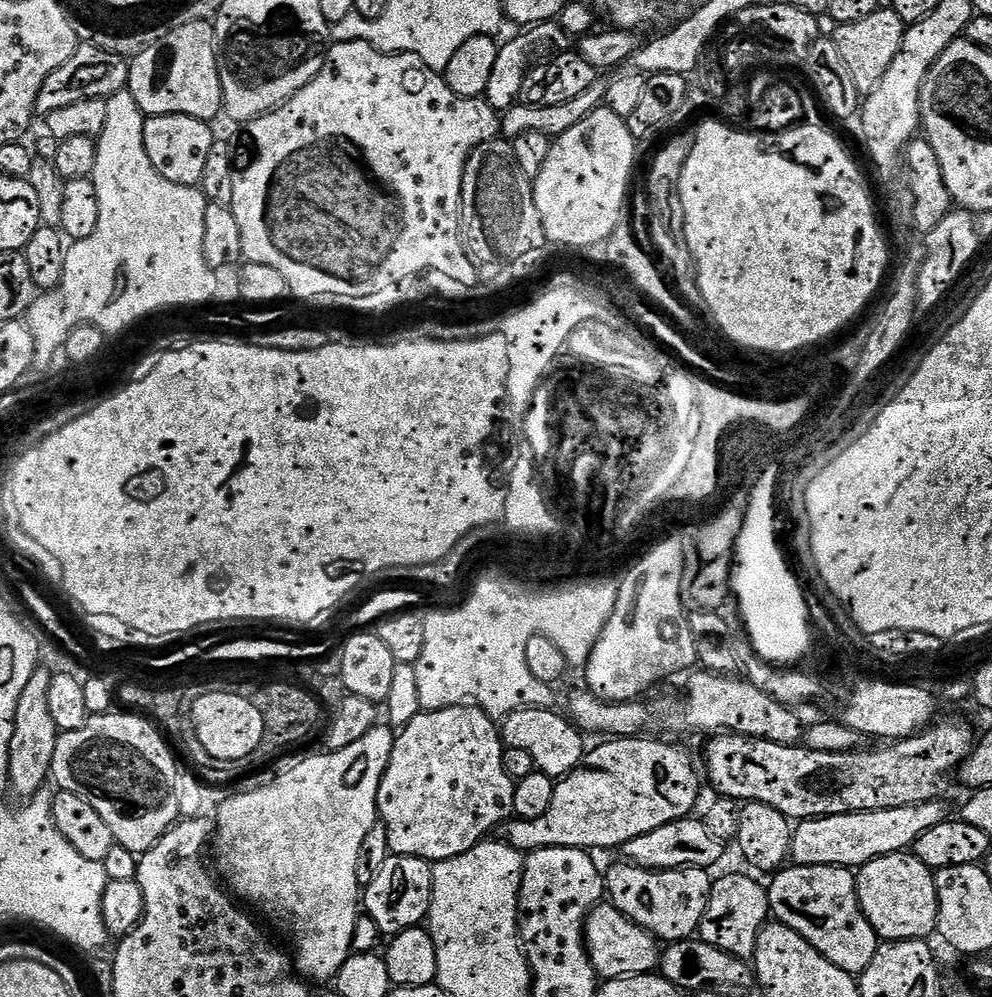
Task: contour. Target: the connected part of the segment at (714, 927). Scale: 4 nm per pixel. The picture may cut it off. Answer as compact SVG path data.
M732 872L729 876L717 875L712 881L712 893L708 899L706 914L702 914L698 929L699 939L710 942L710 946L718 946L718 950L726 950L726 954L734 954L738 959L746 961L755 957L760 931L770 920L768 889L755 880L755 875L752 876L743 876L740 872Z

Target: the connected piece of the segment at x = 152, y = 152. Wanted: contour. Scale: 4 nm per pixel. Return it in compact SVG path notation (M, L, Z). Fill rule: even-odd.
M162 114L149 116L144 121L142 142L146 142L146 154L150 163L166 182L182 186L199 185L202 169L206 166L206 157L216 145L217 133L212 133L213 125L206 120L190 118L186 114Z

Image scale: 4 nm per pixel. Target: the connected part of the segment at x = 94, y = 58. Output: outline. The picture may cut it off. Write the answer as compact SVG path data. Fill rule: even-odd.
M84 42L66 62L66 66L58 66L50 78L42 84L42 90L36 103L36 111L47 118L54 110L62 110L62 106L74 106L74 102L86 102L90 98L109 100L114 94L125 91L128 87L129 61L117 52L107 52L99 48L95 42Z

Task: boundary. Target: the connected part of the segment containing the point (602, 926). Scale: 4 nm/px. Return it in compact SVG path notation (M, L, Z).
M601 902L593 908L588 923L584 925L584 945L588 948L588 957L601 981L655 973L662 955L656 937L645 928L639 928L610 902Z

